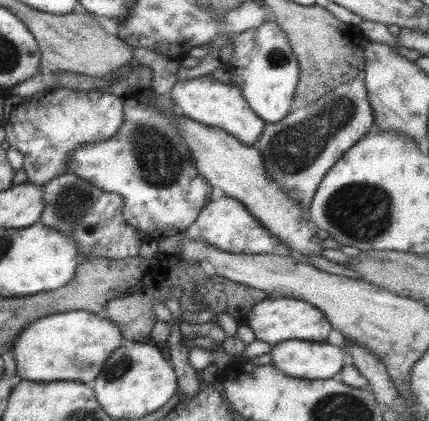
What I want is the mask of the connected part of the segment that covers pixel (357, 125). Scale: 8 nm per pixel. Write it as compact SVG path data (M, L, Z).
M363 74L348 84L340 84L326 96L291 111L278 123L266 123L255 147L262 157L270 180L273 180L296 204L308 221L310 203L326 173L361 138L374 130L374 113L368 101Z

